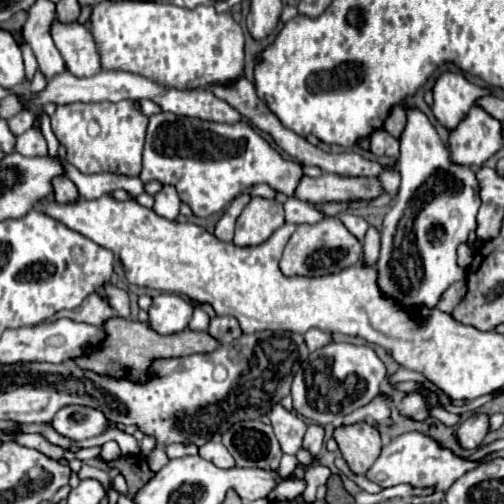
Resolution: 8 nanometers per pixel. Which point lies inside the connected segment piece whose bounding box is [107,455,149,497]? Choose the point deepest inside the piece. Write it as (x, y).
(134, 468)

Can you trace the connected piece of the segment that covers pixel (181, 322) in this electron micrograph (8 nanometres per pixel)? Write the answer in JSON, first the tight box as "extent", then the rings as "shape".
{"extent":[149,293,193,333],"shape":[[[161,293],[153,299],[153,305],[149,309],[149,325],[161,333],[181,333],[189,327],[189,321],[193,317],[193,305],[175,293]]]}

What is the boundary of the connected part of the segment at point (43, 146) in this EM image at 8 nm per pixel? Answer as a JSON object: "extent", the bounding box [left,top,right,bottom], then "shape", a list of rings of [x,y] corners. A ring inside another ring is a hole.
{"extent":[15,127,47,157],"shape":[[[31,127],[23,135],[19,135],[15,151],[19,151],[21,155],[29,155],[29,157],[47,155],[47,141],[45,141],[41,129],[39,127]]]}

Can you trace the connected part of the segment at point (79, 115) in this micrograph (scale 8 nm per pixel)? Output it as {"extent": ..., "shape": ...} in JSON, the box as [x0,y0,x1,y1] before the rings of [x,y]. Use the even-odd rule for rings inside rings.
{"extent":[51,101,149,175],"shape":[[[129,101],[57,105],[51,117],[53,133],[67,149],[67,161],[81,173],[139,175],[147,123],[149,119]]]}

